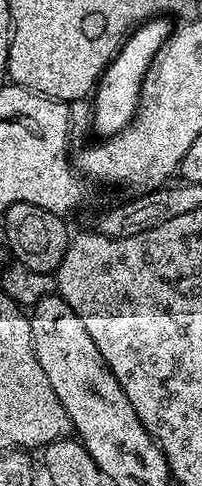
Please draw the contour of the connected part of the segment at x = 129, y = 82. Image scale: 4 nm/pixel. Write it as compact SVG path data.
M155 16L152 20L140 24L128 35L126 42L115 58L112 59L102 77L96 84L93 93L93 125L102 138L113 136L121 131L135 115L139 105L140 86L143 84L145 73L152 64L158 49L171 35L172 28L166 23L166 16Z

